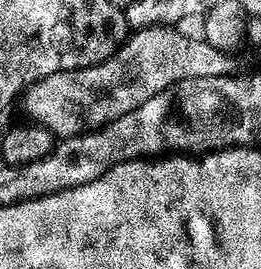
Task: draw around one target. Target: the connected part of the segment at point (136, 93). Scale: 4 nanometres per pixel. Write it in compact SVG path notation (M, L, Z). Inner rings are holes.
M172 26L137 28L110 58L106 58L94 66L75 68L69 72L59 72L42 78L38 83L29 86L23 93L24 112L28 115L25 117L31 123L40 124L41 127L50 130L57 138L82 136L85 132L102 128L104 125L122 118L122 114L130 114L130 110L142 106L142 102L146 102L146 98L154 98L154 94L166 90L172 84L182 82L186 78L222 76L229 71L229 53L214 49L203 38L191 40L190 37L183 36L182 33L176 31L180 30Z

